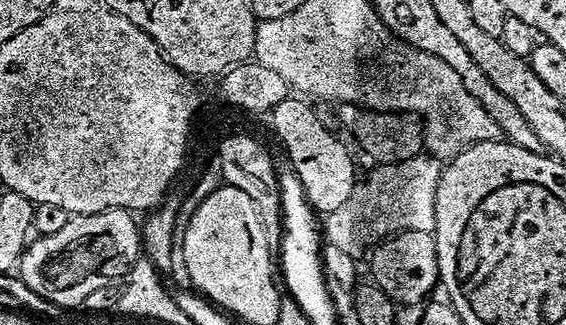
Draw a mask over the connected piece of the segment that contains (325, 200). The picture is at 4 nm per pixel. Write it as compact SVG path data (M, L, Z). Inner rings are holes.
M286 98L284 100L280 100L280 102L276 106L274 106L273 109L271 109L271 117L273 116L273 132L275 135L278 136L279 139L281 139L281 144L283 147L285 147L286 154L289 155L289 158L287 158L288 163L291 165L294 174L298 176L299 182L302 183L303 190L306 194L306 202L310 205L312 209L316 210L318 213L328 214L335 211L337 208L343 207L343 205L345 205L348 200L354 199L355 188L353 192L353 156L351 153L349 153L348 146L345 145L344 142L341 141L340 138L337 137L336 134L333 133L332 130L329 129L328 126L325 125L319 117L317 117L316 110L313 109L311 105L304 104L304 102L309 103L301 98Z

